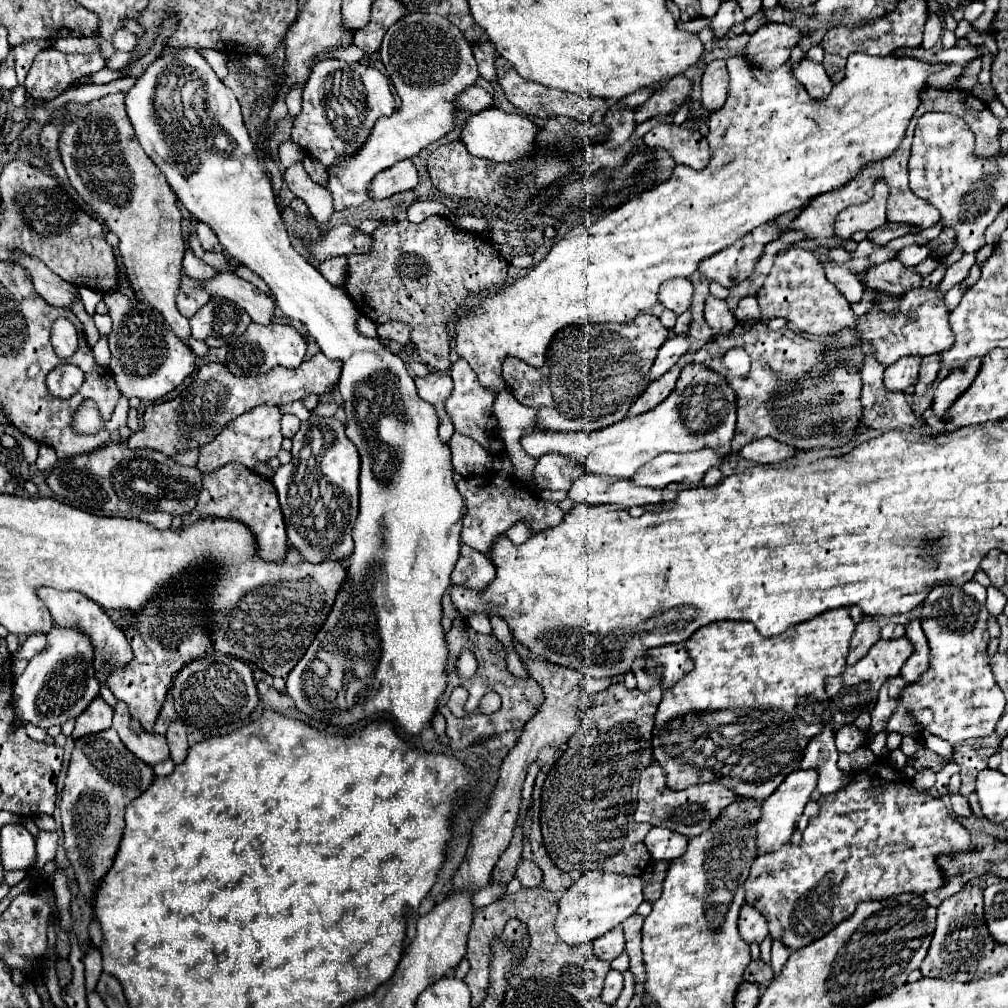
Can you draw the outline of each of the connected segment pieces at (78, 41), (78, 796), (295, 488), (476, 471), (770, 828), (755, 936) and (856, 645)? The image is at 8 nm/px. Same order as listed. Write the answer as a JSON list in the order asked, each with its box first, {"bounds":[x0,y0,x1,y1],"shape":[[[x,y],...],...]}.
[{"bounds":[52,38,98,52],"shape":[[[58,38],[52,46],[60,52],[98,52],[98,44],[94,42],[94,38]]]},{"bounds":[60,728,154,902],"shape":[[[114,728],[76,740],[66,784],[60,798],[64,848],[76,870],[82,894],[92,902],[96,884],[110,868],[124,830],[124,808],[154,780],[152,768],[138,760],[118,738]]]},{"bounds":[272,414,360,562],"shape":[[[310,414],[292,438],[292,460],[280,466],[272,482],[276,486],[290,546],[306,562],[336,560],[352,556],[352,530],[358,518],[360,456],[346,436],[346,424],[336,418]]]},{"bounds":[448,432,492,476],"shape":[[[454,432],[448,446],[452,450],[454,470],[460,476],[480,476],[492,470],[492,456],[476,440]]]},{"bounds":[752,770,818,856],"shape":[[[798,770],[792,772],[790,776],[786,776],[786,780],[762,802],[762,816],[752,824],[752,828],[756,830],[756,848],[758,848],[758,856],[760,854],[768,854],[774,852],[778,848],[782,848],[786,842],[790,842],[792,832],[798,826],[798,820],[802,816],[802,810],[812,794],[812,790],[816,788],[816,780],[818,774],[816,770]]]},{"bounds":[738,904,768,942],"shape":[[[742,904],[738,930],[740,930],[740,936],[746,942],[762,942],[766,938],[766,934],[768,934],[766,918],[758,910],[754,910],[754,906]]]},{"bounds":[848,616,880,664],"shape":[[[862,616],[862,620],[856,624],[854,636],[850,640],[850,652],[848,652],[848,664],[858,662],[870,646],[874,646],[880,640],[880,626],[876,618],[872,616]]]}]

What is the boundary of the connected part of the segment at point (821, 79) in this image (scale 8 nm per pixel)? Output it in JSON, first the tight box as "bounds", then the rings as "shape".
{"bounds":[792,58,832,98],"shape":[[[802,58],[794,68],[792,74],[798,82],[802,82],[802,86],[810,92],[810,96],[814,98],[824,98],[830,88],[832,88],[832,80],[828,78],[826,70],[822,64],[816,64],[808,58]]]}

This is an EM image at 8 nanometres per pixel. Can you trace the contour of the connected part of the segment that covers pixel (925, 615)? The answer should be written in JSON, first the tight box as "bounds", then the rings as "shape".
{"bounds":[896,580,1006,744],"shape":[[[970,580],[964,586],[934,586],[922,604],[922,630],[930,646],[930,666],[920,676],[920,680],[904,686],[904,690],[898,696],[896,708],[908,708],[910,716],[922,726],[922,732],[930,732],[950,744],[992,734],[998,718],[1004,712],[1006,700],[994,680],[986,654],[986,646],[990,640],[990,634],[986,630],[988,616],[990,614],[986,610],[986,588],[974,580]]]}

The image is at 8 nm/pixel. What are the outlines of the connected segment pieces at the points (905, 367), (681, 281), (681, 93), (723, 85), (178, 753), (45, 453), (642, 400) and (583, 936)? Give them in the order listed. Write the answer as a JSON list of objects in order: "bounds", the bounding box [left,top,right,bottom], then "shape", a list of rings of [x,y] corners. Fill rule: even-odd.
[{"bounds":[886,356,920,392],"shape":[[[906,356],[886,368],[886,388],[890,392],[904,392],[906,388],[916,384],[920,370],[920,356]]]},{"bounds":[660,278,694,314],"shape":[[[674,278],[660,286],[660,302],[666,308],[674,310],[676,314],[682,314],[690,308],[692,292],[694,292],[694,286],[688,278]]]},{"bounds":[636,76,692,124],"shape":[[[686,76],[672,78],[662,90],[654,92],[642,106],[636,108],[636,124],[644,122],[648,118],[654,118],[656,114],[668,114],[674,112],[674,108],[690,94],[692,82]]]},{"bounds":[702,58,728,110],"shape":[[[718,58],[718,60],[712,60],[704,74],[702,74],[702,106],[706,110],[716,110],[724,104],[726,100],[726,94],[728,94],[728,72],[726,72],[726,64],[724,64],[724,58]]]},{"bounds":[166,722,188,764],"shape":[[[172,722],[166,732],[166,740],[170,746],[170,758],[174,764],[180,764],[186,760],[188,752],[188,736],[186,736],[186,726],[182,722]]]},{"bounds":[36,446,58,470],"shape":[[[40,446],[40,454],[38,454],[38,462],[36,462],[38,470],[50,470],[56,466],[56,462],[58,462],[56,452],[50,450],[48,446]]]},{"bounds":[628,364,682,416],"shape":[[[676,364],[674,368],[670,368],[670,372],[666,372],[666,374],[660,376],[658,380],[654,380],[654,382],[644,390],[644,394],[638,396],[636,402],[630,406],[628,416],[642,414],[642,412],[654,408],[656,404],[660,404],[660,402],[674,390],[674,384],[676,384],[680,372],[682,372],[682,368]]]},{"bounds":[556,872,642,946],"shape":[[[584,872],[578,882],[574,882],[558,902],[556,914],[556,932],[562,942],[578,946],[584,942],[594,942],[598,936],[610,932],[614,926],[622,924],[632,916],[642,902],[642,882],[638,876],[620,876],[610,872]]]}]

